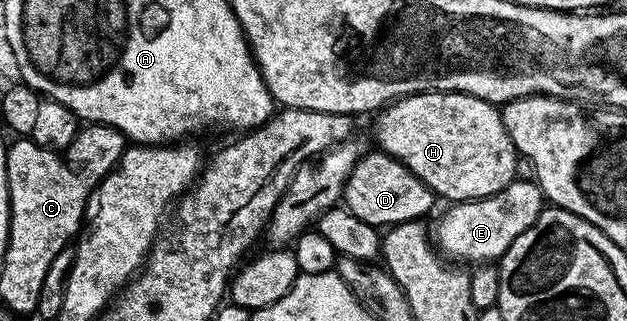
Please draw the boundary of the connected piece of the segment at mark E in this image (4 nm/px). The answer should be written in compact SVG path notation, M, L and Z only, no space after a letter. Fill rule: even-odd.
M515 180L490 198L475 198L472 202L450 205L450 210L437 222L437 234L435 230L435 242L440 253L445 256L450 254L453 257L450 259L462 263L469 262L465 264L489 264L500 259L515 236L535 224L543 209L543 195L536 181L521 181Z

